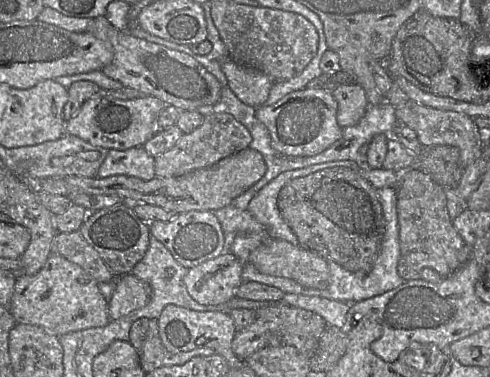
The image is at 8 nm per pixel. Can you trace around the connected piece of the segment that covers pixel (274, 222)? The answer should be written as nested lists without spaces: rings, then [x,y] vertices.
[[[340,160],[283,172],[259,190],[249,202],[246,210],[263,225],[268,237],[284,239],[291,244],[298,245],[295,233],[280,214],[277,205],[279,191],[292,179],[337,166],[357,168],[357,165],[352,160]]]

